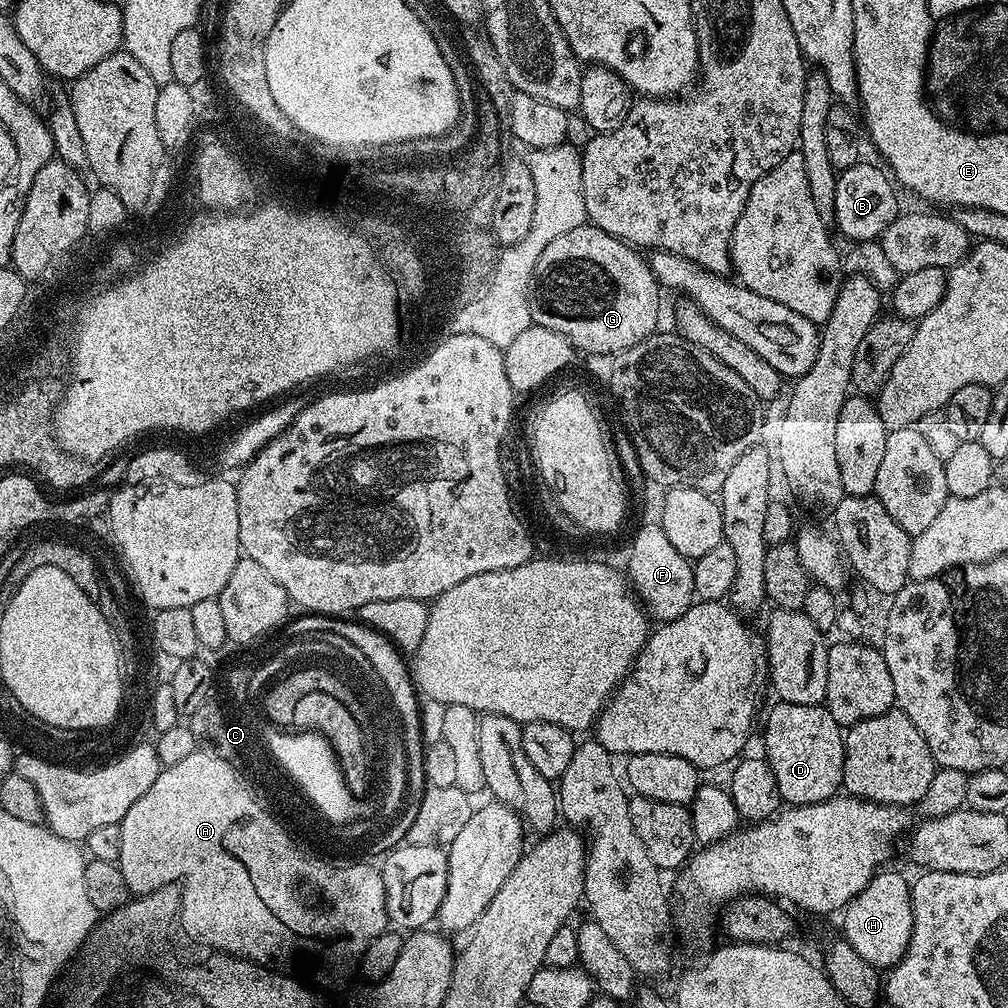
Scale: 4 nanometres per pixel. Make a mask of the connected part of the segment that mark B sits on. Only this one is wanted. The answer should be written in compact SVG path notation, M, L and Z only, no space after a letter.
M879 163L876 164L855 164L837 175L834 190L834 228L850 240L849 242L875 241L884 235L890 222L894 222L901 215L902 207L900 208L900 200L896 197L897 185L893 177Z

